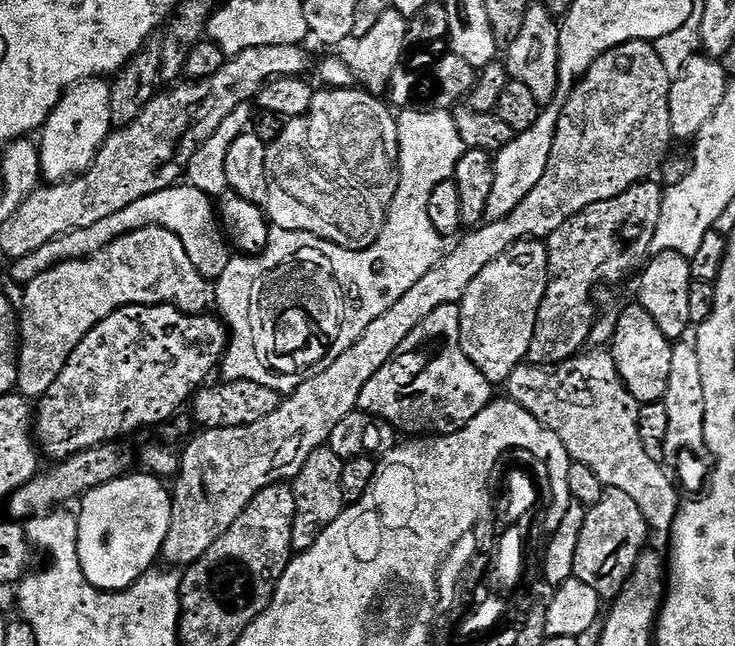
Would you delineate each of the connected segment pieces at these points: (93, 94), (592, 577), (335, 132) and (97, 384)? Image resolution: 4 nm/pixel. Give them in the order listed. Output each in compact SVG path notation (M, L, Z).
M104 78L83 80L69 88L58 106L54 106L50 118L38 133L40 175L48 184L67 182L85 172L94 162L98 150L114 130L110 118L111 89L111 83Z
M605 488L600 501L584 514L578 554L574 554L575 579L586 582L602 598L619 596L640 556L649 547L648 536L650 529L642 510L638 510L638 502L623 490Z
M360 86L325 87L317 91L305 116L285 123L282 134L278 134L278 138L274 138L266 150L266 215L275 227L309 232L339 248L355 252L366 250L378 242L400 181L398 116L380 99L379 95Z
M131 304L129 308L119 308L117 312L110 314L110 318L98 322L98 326L94 326L94 330L90 330L90 334L86 334L86 338L82 338L82 342L78 342L78 346L74 350L74 354L70 354L66 366L62 366L62 374L58 374L54 386L50 386L50 390L46 390L46 394L39 397L38 403L35 405L34 435L38 441L39 451L43 453L47 459L48 456L52 459L49 461L59 462L67 460L69 456L76 456L79 452L97 448L99 444L107 444L115 441L117 438L124 438L120 436L128 436L131 432L138 431L143 424L160 424L163 420L168 419L171 421L173 417L177 415L175 412L178 411L183 404L185 407L185 405L191 401L192 397L196 395L201 385L207 381L204 379L206 379L215 368L217 371L218 365L223 361L224 351L226 351L229 346L230 333L227 327L225 327L215 315L213 315L214 317L208 315L209 314L185 314L179 312L179 310L172 307L171 304Z

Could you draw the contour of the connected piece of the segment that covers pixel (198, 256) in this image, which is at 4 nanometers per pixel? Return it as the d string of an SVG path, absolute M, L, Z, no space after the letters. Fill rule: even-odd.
M181 182L166 190L158 190L158 194L138 198L138 202L130 202L126 210L118 210L118 214L110 214L110 218L94 222L94 226L68 232L64 236L46 242L42 250L34 250L34 254L26 254L26 258L11 261L12 276L17 280L17 285L26 285L34 278L38 278L38 274L42 274L47 268L53 268L64 260L81 260L84 256L93 256L118 237L150 226L166 228L174 233L182 242L182 246L186 246L186 254L190 254L194 270L198 270L198 274L202 274L205 280L214 282L224 273L226 266L230 266L234 252L220 223L213 197L207 196L205 192L187 182Z

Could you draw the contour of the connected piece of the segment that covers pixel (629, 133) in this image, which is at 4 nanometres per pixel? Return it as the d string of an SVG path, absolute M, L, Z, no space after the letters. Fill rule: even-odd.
M631 40L606 54L602 54L594 62L594 66L584 77L576 81L576 88L563 101L558 118L558 126L554 134L554 150L550 150L550 162L546 166L546 174L542 174L542 182L514 206L510 214L501 220L485 222L469 231L468 236L461 235L455 241L456 245L449 247L429 272L422 274L386 314L374 318L370 326L322 374L302 382L296 391L287 398L281 399L280 408L274 410L262 422L254 422L250 426L238 426L237 428L205 428L188 444L188 449L182 452L180 459L180 471L175 477L174 495L172 497L172 521L169 533L166 534L163 559L168 559L172 566L187 566L193 564L230 526L234 526L234 518L250 506L250 502L261 492L263 488L269 488L271 484L291 481L302 470L306 458L314 454L314 450L325 447L334 434L334 426L346 418L346 414L357 411L362 389L366 382L390 362L390 358L402 346L406 338L410 338L410 330L418 326L438 310L438 306L447 304L459 304L470 282L489 266L490 262L498 258L504 251L521 240L534 240L547 238L551 232L558 230L562 222L566 222L574 214L586 210L586 206L594 206L594 202L606 202L618 194L622 194L627 188L633 188L661 171L662 165L669 159L668 151L674 145L674 137L670 130L670 102L668 95L672 89L673 77L666 74L666 66L662 66L662 58L658 58L655 43L647 40Z

